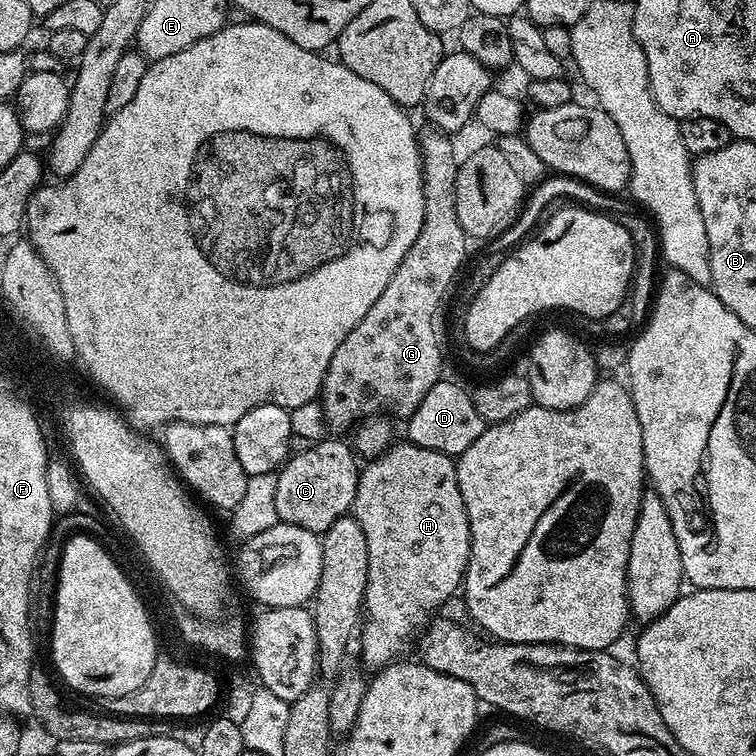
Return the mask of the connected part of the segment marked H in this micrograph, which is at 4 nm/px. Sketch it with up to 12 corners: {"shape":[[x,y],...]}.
{"shape":[[393,443],[351,515],[370,554],[365,669],[399,661],[461,591],[456,460]]}

